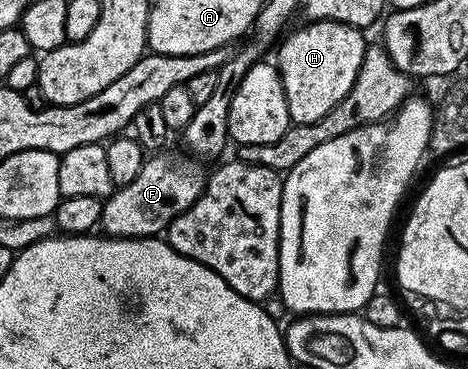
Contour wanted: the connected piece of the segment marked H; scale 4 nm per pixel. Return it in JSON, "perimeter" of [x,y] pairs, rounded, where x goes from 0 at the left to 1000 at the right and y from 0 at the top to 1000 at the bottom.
{"perimeter":[[[671,54],[645,68],[598,111],[588,154],[592,198],[600,206],[613,266],[618,320],[628,336],[673,331],[673,320],[690,320],[707,287],[733,276],[767,201],[784,127],[784,111],[771,100],[778,98],[774,79],[754,76],[748,65]]]}

